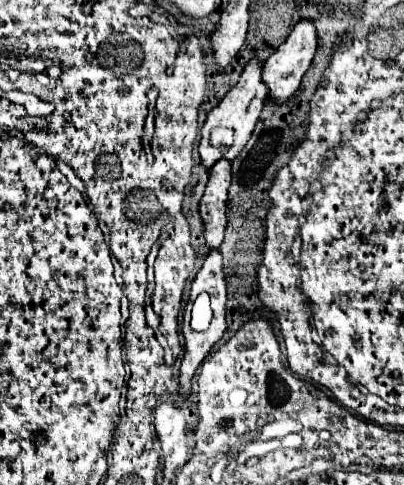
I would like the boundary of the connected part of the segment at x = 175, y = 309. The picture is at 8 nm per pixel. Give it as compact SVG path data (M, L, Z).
M175 227L173 233L169 233L169 241L171 243L163 241L163 243L157 245L157 257L155 257L155 263L153 263L155 289L151 293L151 305L153 305L153 311L157 313L157 317L161 319L159 331L163 335L171 335L171 333L177 331L177 319L179 319L179 309L181 309L181 295L183 295L183 289L185 289L187 281L195 275L197 255L191 249L189 239L191 239L189 227Z

